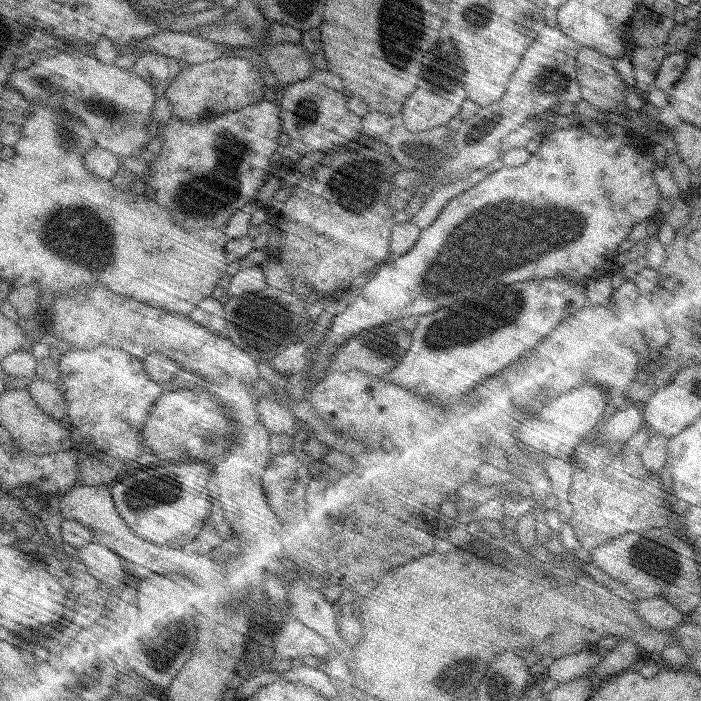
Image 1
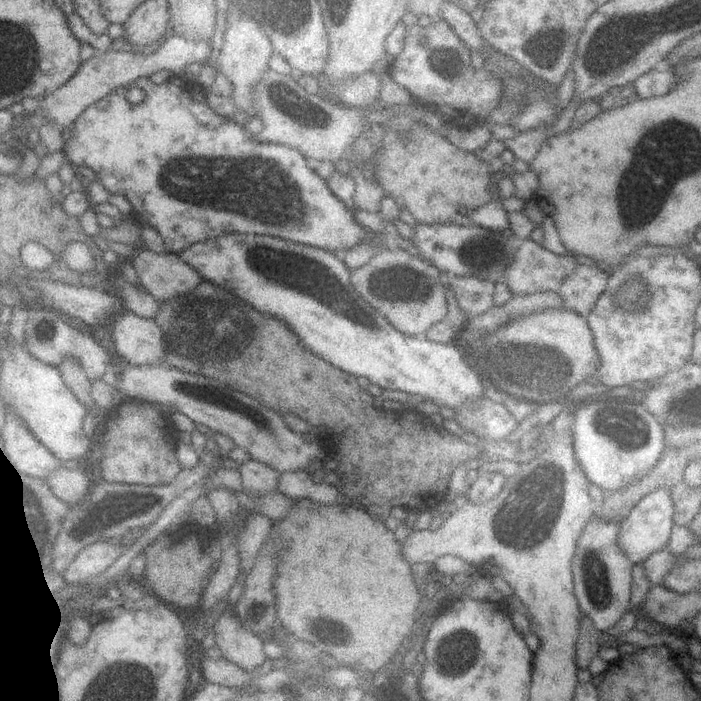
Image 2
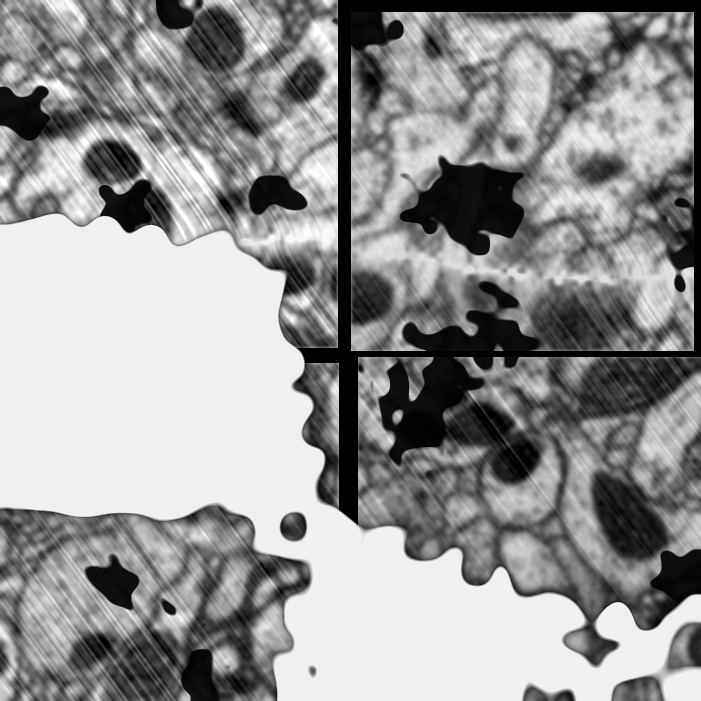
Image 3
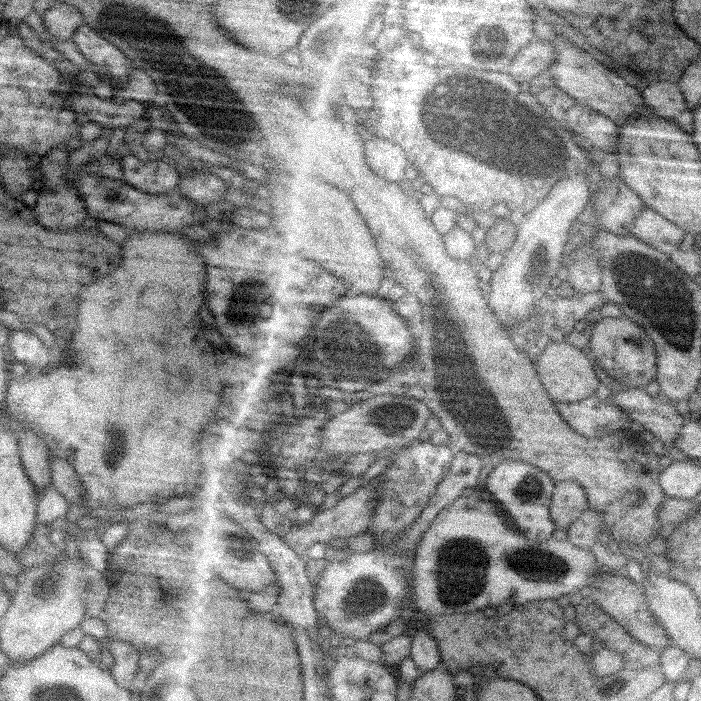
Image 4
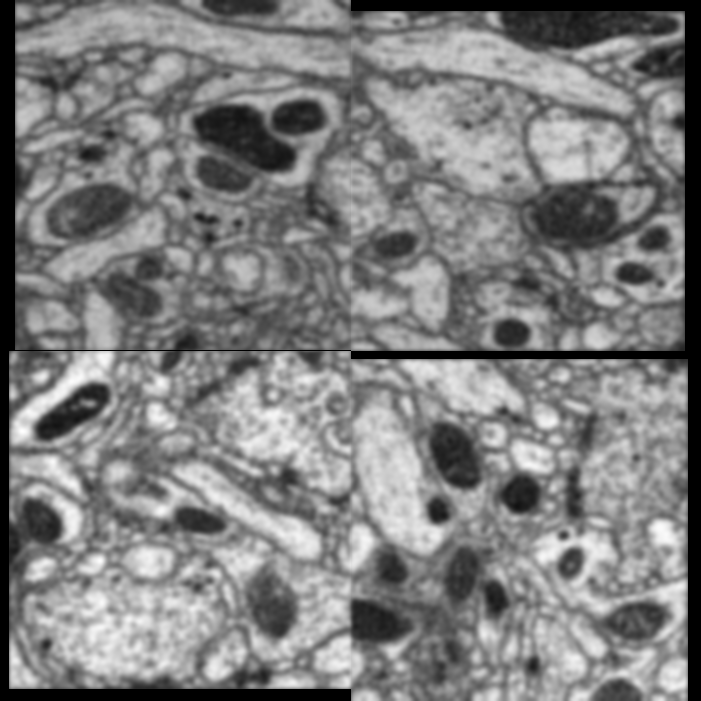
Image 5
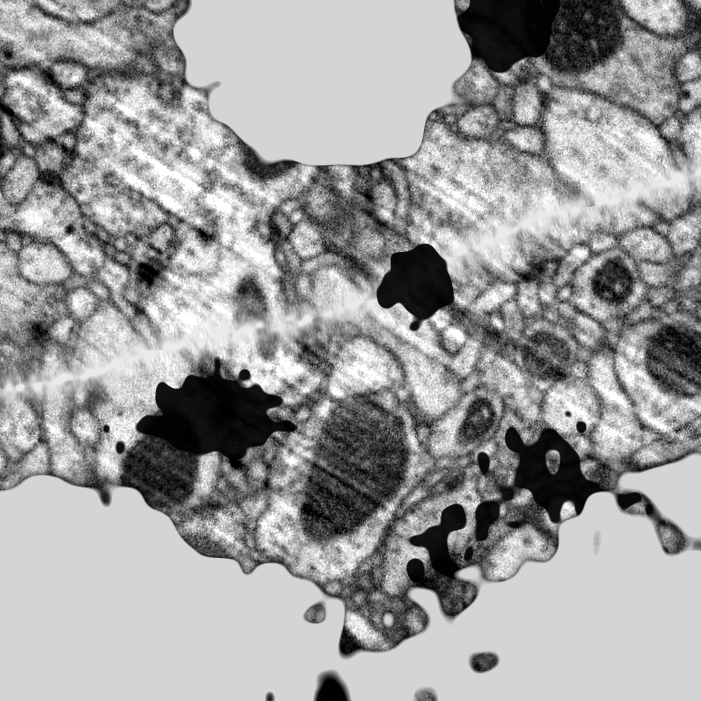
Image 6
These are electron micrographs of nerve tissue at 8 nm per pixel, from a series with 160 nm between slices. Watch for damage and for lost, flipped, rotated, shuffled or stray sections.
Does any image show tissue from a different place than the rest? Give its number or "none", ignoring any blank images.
5

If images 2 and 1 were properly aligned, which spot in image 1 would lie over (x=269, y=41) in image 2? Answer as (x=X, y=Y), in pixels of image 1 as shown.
(x=472, y=95)

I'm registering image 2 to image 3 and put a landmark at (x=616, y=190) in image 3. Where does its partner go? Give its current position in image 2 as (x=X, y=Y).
(x=173, y=204)

